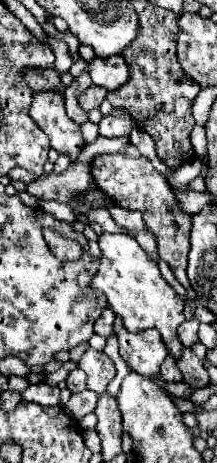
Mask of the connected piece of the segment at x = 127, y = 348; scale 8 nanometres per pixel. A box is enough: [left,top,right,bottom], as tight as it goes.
[114,321,168,377]

